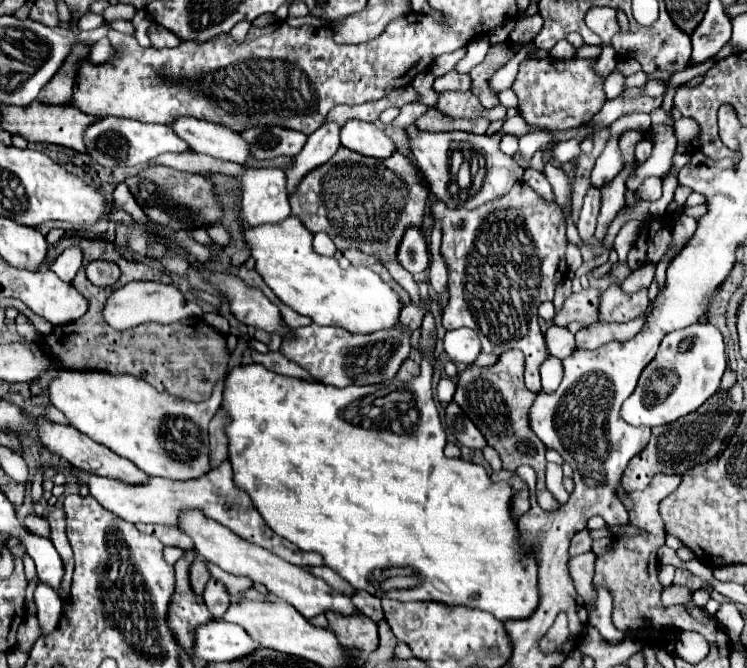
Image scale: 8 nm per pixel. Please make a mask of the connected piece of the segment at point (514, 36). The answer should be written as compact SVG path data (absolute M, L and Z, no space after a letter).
M534 14L522 22L516 22L516 28L510 32L510 40L514 44L526 46L534 40L534 36L540 32L540 28L542 28L542 18L538 14Z

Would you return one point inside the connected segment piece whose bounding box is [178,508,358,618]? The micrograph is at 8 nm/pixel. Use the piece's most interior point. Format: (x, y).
(309, 595)

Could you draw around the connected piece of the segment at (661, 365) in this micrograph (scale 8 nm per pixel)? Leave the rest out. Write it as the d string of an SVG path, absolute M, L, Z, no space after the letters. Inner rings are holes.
M698 322L692 324L690 328L674 330L662 340L662 348L658 356L648 366L654 370L646 370L646 368L642 370L636 392L622 404L622 418L634 426L654 428L660 424L670 424L686 416L688 412L694 412L698 406L704 404L704 400L708 400L720 388L720 380L726 370L726 350L724 350L722 334L716 326L708 322ZM668 356L680 356L682 362L680 358L668 358ZM666 370L670 370L670 376L674 376L678 382L664 396L664 386L660 386L662 384L660 374L664 374Z

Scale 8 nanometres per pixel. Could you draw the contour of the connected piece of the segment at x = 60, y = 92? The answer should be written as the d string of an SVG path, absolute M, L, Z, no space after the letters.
M76 44L70 52L70 56L66 58L66 62L62 64L62 68L58 70L58 74L42 88L38 100L44 104L68 104L70 94L72 94L72 84L74 84L74 74L76 74L76 64L86 56L86 48L88 44Z

